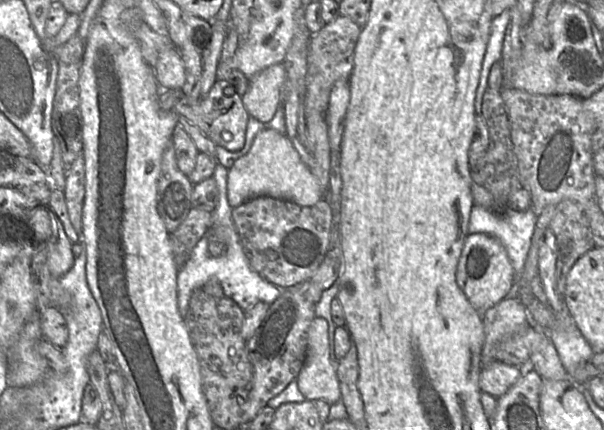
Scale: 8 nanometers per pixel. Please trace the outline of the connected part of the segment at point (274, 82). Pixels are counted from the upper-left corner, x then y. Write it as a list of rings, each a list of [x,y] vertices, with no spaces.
[[[283,63],[271,65],[250,79],[247,91],[241,96],[249,116],[267,125],[281,104],[281,88],[286,80],[287,74]]]

